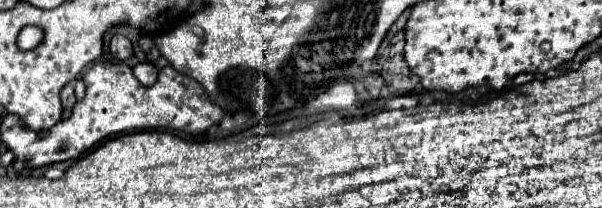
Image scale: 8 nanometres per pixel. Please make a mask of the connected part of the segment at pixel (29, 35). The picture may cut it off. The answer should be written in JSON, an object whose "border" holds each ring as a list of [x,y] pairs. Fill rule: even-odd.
{"border":[[[27,25],[24,27],[17,38],[17,45],[19,49],[33,49],[41,43],[41,28],[34,25]]]}

